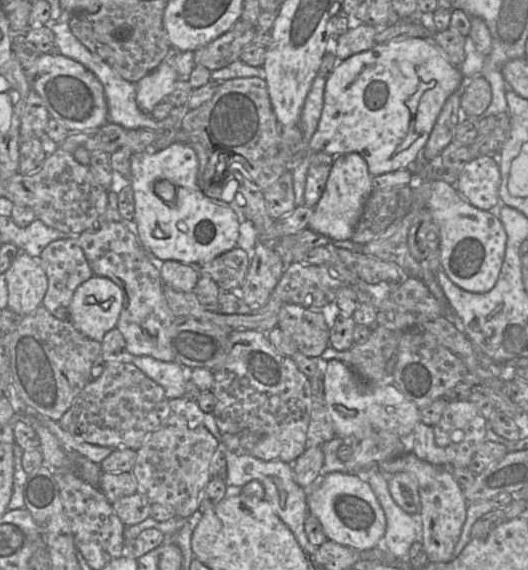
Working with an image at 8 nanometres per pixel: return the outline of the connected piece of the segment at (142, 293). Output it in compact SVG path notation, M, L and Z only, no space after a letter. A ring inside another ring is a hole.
M107 221L96 230L82 232L77 238L94 276L106 277L120 287L123 306L116 327L123 335L132 356L175 361L170 342L170 326L174 316L163 294L159 267L162 261L146 255L130 223Z

